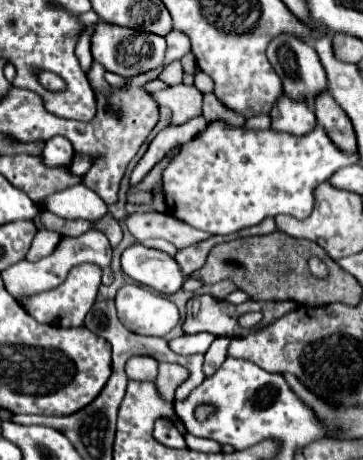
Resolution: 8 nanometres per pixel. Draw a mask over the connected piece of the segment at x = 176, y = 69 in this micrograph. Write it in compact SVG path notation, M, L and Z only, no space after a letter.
M176 61L174 65L170 65L170 67L164 69L164 73L160 75L160 79L166 81L168 85L178 85L178 83L182 83L182 75L184 75L182 65L180 65L180 61Z

